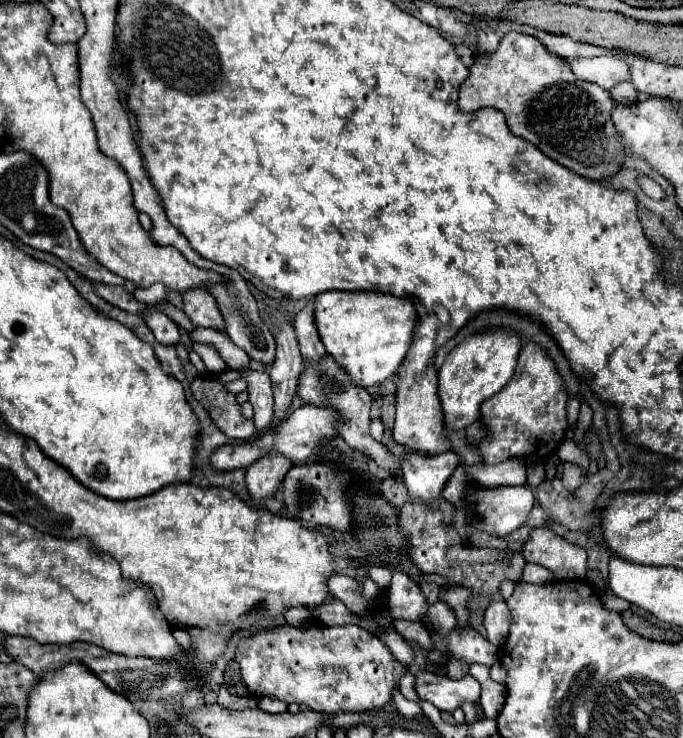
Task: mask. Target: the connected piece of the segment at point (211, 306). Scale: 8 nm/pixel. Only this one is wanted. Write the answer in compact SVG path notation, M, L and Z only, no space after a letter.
M194 290L188 292L184 298L184 312L190 318L190 322L198 328L212 328L218 332L226 330L226 320L218 308L216 298L206 290Z

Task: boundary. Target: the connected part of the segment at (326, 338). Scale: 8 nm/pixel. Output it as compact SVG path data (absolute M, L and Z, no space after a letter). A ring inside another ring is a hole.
M322 292L314 298L314 318L326 350L342 364L362 388L380 386L398 372L412 346L418 312L410 298L384 292Z

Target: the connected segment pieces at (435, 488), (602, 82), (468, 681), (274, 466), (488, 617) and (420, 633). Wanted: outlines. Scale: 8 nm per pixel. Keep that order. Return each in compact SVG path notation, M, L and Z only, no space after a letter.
M454 450L432 458L418 456L416 452L406 454L402 472L410 502L428 502L428 498L442 498L446 482L460 464L460 454Z
M598 56L598 58L572 58L568 66L584 80L596 82L600 88L610 90L622 80L628 80L628 66L618 56Z
M421 671L416 678L416 692L422 700L432 702L438 710L446 712L454 712L462 702L480 700L480 684L468 674L462 680L450 680L448 676Z
M272 452L266 458L254 462L254 466L246 468L246 488L252 502L264 508L264 502L274 498L290 466L292 462L288 458L282 458Z
M504 600L490 602L488 608L484 610L484 628L486 628L488 640L494 646L500 646L502 642L506 642L510 624L512 624L512 616L510 616L508 604Z
M396 619L393 621L393 626L396 628L396 631L406 640L415 640L427 651L433 651L429 632L425 629L420 621L411 622L403 619Z

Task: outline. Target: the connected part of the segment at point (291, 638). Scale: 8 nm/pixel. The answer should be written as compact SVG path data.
M310 622L304 626L280 624L270 630L258 630L238 642L234 660L250 694L296 702L330 714L384 708L406 674L406 666L392 656L388 646L356 624L326 626Z

